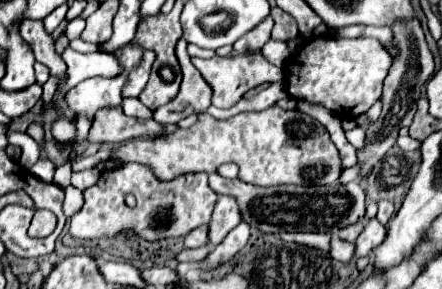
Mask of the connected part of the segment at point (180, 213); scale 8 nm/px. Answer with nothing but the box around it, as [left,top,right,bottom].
[69,163,217,241]

